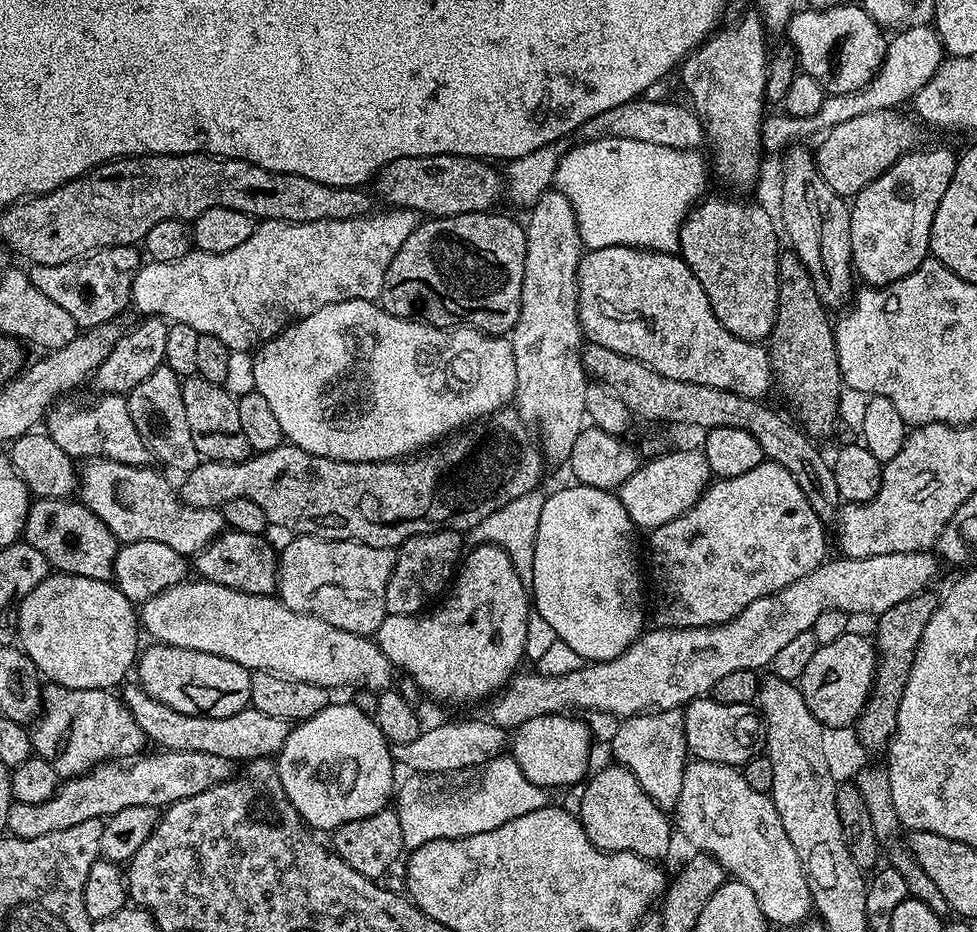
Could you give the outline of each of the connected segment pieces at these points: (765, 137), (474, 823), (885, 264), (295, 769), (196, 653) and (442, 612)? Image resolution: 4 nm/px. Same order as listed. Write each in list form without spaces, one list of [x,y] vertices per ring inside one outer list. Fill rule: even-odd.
[[[913,23],[905,30],[893,35],[888,42],[888,53],[884,59],[884,65],[880,73],[869,82],[862,90],[851,92],[845,96],[825,95],[822,102],[822,110],[810,118],[794,118],[787,114],[780,116],[769,115],[760,125],[760,142],[765,153],[783,153],[785,150],[804,142],[807,136],[815,132],[823,133],[829,128],[838,126],[842,122],[850,122],[850,118],[858,118],[862,114],[870,114],[874,110],[886,110],[887,108],[899,109],[915,97],[926,82],[938,70],[938,66],[946,59],[944,44],[940,40],[935,27]]]
[[[510,754],[493,757],[478,774],[480,777],[473,784],[456,788],[445,796],[441,781],[431,775],[412,774],[404,785],[399,785],[394,804],[402,822],[405,849],[417,848],[428,840],[461,840],[463,836],[482,834],[502,826],[502,822],[510,822],[510,818],[525,816],[530,810],[538,810],[549,803],[549,793],[530,782]]]
[[[922,148],[904,153],[851,201],[852,266],[865,285],[898,282],[929,259],[934,214],[946,186],[950,186],[950,178],[954,178],[958,156],[948,148]]]
[[[354,702],[329,703],[328,707],[314,714],[309,720],[299,721],[289,731],[275,761],[282,790],[294,810],[298,810],[298,814],[308,823],[309,828],[325,832],[324,834],[331,833],[346,822],[354,822],[354,818],[366,818],[370,814],[380,812],[389,807],[394,796],[397,769],[394,767],[389,742],[376,725],[375,719]]]
[[[155,642],[149,645],[148,649],[145,647],[139,653],[134,676],[150,698],[166,702],[170,710],[195,716],[226,718],[251,705],[252,672],[238,666],[238,662],[230,662],[230,658],[222,658],[218,654],[206,654],[202,650],[186,650],[182,646]]]
[[[479,543],[472,549],[463,557],[458,575],[450,588],[452,597],[445,608],[433,607],[427,614],[414,616],[385,615],[382,626],[378,626],[374,634],[377,646],[382,654],[386,654],[393,669],[400,671],[401,668],[409,672],[413,682],[436,700],[483,701],[499,692],[516,675],[521,667],[520,660],[525,659],[524,647],[530,615],[529,589],[519,577],[506,549]]]

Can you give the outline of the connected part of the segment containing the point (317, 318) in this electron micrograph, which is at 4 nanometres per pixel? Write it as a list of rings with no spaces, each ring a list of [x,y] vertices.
[[[347,300],[322,306],[322,310],[289,324],[274,339],[261,344],[255,349],[252,360],[255,392],[262,394],[262,398],[270,402],[274,415],[282,425],[285,441],[315,456],[342,462],[378,462],[407,458],[421,451],[425,446],[437,443],[438,438],[447,438],[453,432],[501,411],[507,405],[504,403],[507,400],[509,403],[516,394],[516,367],[511,339],[504,336],[490,336],[487,332],[480,332],[477,328],[467,326],[435,328],[432,324],[424,323],[423,320],[407,320],[390,314],[385,308],[380,307],[379,303],[371,300]]]

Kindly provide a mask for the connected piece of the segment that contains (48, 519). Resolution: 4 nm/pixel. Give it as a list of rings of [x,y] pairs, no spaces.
[[[33,499],[28,505],[22,540],[23,543],[34,546],[34,550],[38,550],[38,554],[42,554],[42,558],[46,558],[48,565],[56,572],[68,572],[71,576],[94,578],[95,580],[111,581],[113,579],[116,571],[117,538],[96,514],[75,499]]]

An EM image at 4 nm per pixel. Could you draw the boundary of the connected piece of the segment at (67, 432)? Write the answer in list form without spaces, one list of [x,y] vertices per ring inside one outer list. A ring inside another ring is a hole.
[[[104,394],[88,409],[71,404],[71,399],[64,398],[48,409],[46,431],[50,438],[67,456],[73,458],[95,458],[97,460],[113,460],[126,466],[139,468],[151,465],[154,457],[146,446],[142,434],[134,430],[134,422],[130,418],[130,406],[127,399],[120,394]]]

